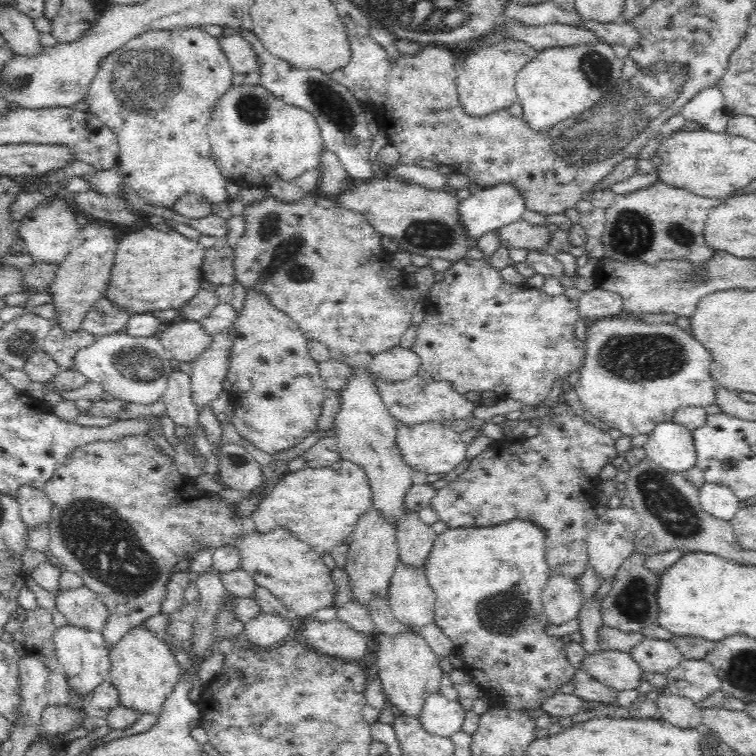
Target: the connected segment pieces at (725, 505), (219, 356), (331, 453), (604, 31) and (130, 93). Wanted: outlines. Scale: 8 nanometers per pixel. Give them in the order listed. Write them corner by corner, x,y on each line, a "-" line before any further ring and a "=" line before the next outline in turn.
704,484
699,489
699,499
703,509
722,522
729,521
739,509
739,498
720,484
=
229,328
213,336
212,345
191,363
192,402
200,409
222,392
222,381
227,377
230,366
232,341
=
334,436
319,437
315,445
288,462
288,470
294,472
300,468
332,466
340,459
337,438
=
583,21
582,24
576,25
590,29
602,39
602,42
609,45
622,45
632,49
638,48
638,44
642,40
640,31
631,23
=
193,26
176,27
173,32
143,32
142,36
134,37
100,61
86,96
88,111
102,120
116,135
120,174
124,183
143,198
146,204
173,209
179,198
188,192
202,195
209,204
227,200
228,180
212,159
207,126
217,100
233,87
234,73
218,37

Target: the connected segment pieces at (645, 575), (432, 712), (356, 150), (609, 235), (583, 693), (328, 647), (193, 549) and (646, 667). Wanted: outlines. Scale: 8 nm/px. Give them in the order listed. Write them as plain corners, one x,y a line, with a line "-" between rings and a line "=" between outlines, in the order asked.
634,551
627,558
612,582
610,592
601,600
601,613
603,624
610,628
617,628
624,632
642,632
643,628
658,622
658,586
660,586
661,573
646,567
646,558
638,551
=
431,693
419,720
429,734
451,738
463,731
465,715
466,711
458,700
448,700
442,693
=
240,32
242,37
252,43
258,59
260,59
261,85
266,87
274,96
282,99
286,104
292,104
315,116
320,127
323,145
333,152
349,176
361,182
367,182
379,177
373,172
368,153
372,146
372,131
365,117
365,109
360,101
343,84
324,74
317,68
302,70
276,58
263,47
260,39
253,33
=
658,182
650,188
642,188
632,194
618,194
613,204
605,209
606,223
602,243
606,251
605,257
624,264
652,264
657,266
664,260
689,260
694,264
702,264
710,260
717,252
704,239
703,233
709,214
714,208
723,204
725,199
698,196
686,189
676,188
664,182
=
581,667
576,669
576,674
571,680
574,695
584,701
596,701
605,705
618,704
617,690
598,682
587,670
=
308,618
300,634
306,644
318,653
356,663
364,659
364,654
371,650
371,637
366,638
364,633
338,619
321,622
=
147,434
126,436
126,438
120,438
120,440
108,440
108,442
100,440
100,442
84,444
84,446
80,446
80,448
74,450
74,454
70,456
70,460
66,460
62,466
56,468
54,477
50,478
43,488
53,504
51,522
48,524
51,532
48,549
52,553
52,556
58,558
65,570
75,572
78,576
81,576
85,586
93,590
106,607
108,607
108,620
106,621
104,630
101,632
104,644
108,650
112,650
132,628
136,628
138,624
143,623
147,618
160,613
161,604
167,593
168,581
172,574
174,574
172,568
177,562
186,559
186,556
190,553
198,554
204,547
215,546
218,549
228,545
234,547
235,542
242,535
246,535
254,529
254,525
246,520
246,518
233,514
233,504
224,503
218,494
197,490
194,480
182,476
179,467
173,463
173,459
161,453
161,449
158,451
157,446
=
644,637
631,650
632,658
642,667
643,672
665,673
677,667
683,660
682,653
674,639
662,640

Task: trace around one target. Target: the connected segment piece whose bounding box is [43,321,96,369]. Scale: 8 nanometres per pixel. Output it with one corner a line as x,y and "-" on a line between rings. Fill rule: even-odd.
54,321
43,351
46,352
61,368
72,369
76,354
82,349
90,347
96,340
96,336
84,329
76,330
72,334
66,334
64,329

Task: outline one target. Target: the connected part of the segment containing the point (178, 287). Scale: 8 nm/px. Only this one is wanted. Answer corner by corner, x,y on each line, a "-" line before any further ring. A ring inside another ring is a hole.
143,227
132,234
127,234
118,242
110,283
105,297
132,314
182,308
202,289
204,281
201,269
203,268
204,258
205,248
198,241
190,240
190,238
186,238
186,236
182,236
182,234
178,234
178,232
169,228

